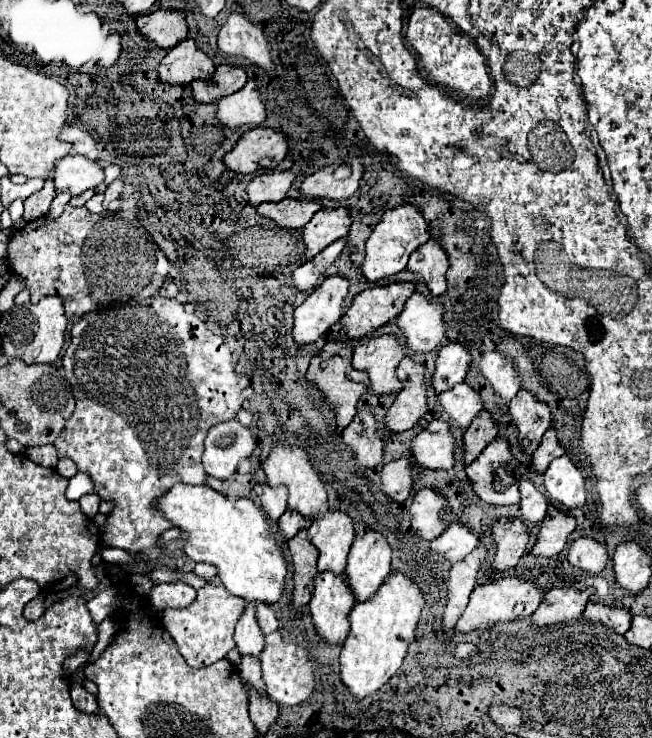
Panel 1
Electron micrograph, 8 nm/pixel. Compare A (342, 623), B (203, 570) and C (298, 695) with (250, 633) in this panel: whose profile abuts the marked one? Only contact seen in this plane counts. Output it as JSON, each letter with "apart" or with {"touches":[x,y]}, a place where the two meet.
{"A":"apart","B":"apart","C":{"touches":[264,646]}}

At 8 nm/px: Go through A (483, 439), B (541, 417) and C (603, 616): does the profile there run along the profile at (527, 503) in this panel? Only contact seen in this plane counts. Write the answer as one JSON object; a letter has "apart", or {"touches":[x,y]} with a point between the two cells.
{"A":"apart","B":"apart","C":"apart"}

